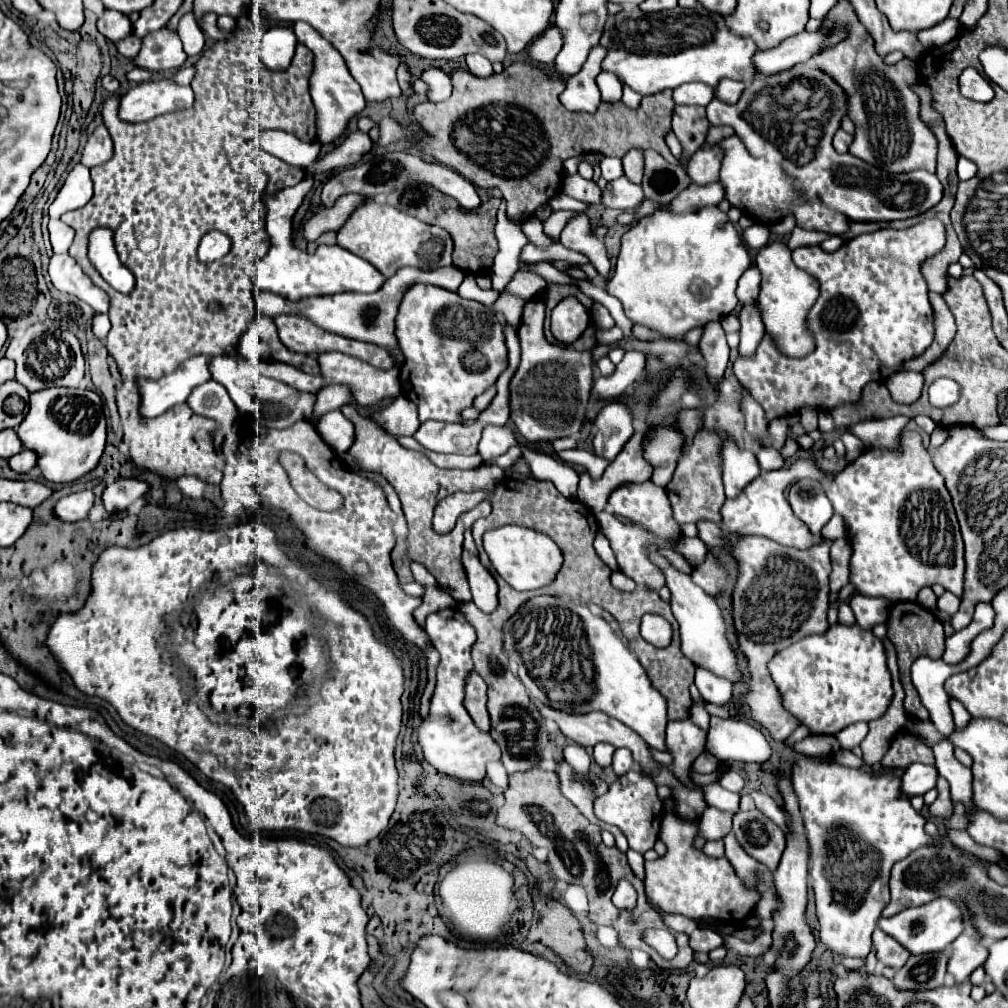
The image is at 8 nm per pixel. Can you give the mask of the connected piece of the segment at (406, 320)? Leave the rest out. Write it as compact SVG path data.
M414 284L400 304L396 316L396 338L406 356L406 362L400 366L400 384L402 394L418 406L420 422L438 420L438 422L462 422L460 412L472 406L472 400L486 392L500 372L506 368L506 344L504 330L494 312L486 310L482 304L472 300L462 300L456 292L444 290L432 284Z

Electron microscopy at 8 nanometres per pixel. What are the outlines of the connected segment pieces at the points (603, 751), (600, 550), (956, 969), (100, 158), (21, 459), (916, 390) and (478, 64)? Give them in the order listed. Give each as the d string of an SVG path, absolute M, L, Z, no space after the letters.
M606 742L596 744L596 746L594 746L594 752L592 752L596 764L602 766L602 768L612 764L612 754L614 754L614 746L612 746L612 744L606 744Z
M594 542L594 550L596 550L598 558L600 558L600 560L604 560L608 568L612 568L612 572L620 570L620 568L618 568L618 564L616 564L616 556L614 556L614 552L612 552L612 548L610 548L610 544L608 544L608 542Z
M964 932L952 942L948 974L954 976L956 984L962 984L978 966L984 964L986 956L988 956L988 950L980 944L978 936Z
M98 126L90 134L88 144L86 144L84 152L82 152L82 164L88 166L88 168L94 168L94 166L100 166L100 164L108 162L112 156L114 156L112 138L110 138L106 126Z
M22 450L18 456L12 456L10 460L10 468L18 474L28 474L34 466L36 466L36 456L30 450Z
M902 372L900 376L890 376L888 388L890 396L898 404L912 404L920 398L924 386L922 372Z
M478 54L466 56L466 66L468 66L468 70L470 70L474 76L478 76L478 78L488 78L490 74L494 74L492 62L486 60L484 56L478 56Z

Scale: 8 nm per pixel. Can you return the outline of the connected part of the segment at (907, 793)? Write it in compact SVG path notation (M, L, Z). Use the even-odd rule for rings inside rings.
M912 764L910 768L906 768L906 772L900 778L900 782L902 782L900 794L904 798L924 796L930 788L936 786L936 778L938 778L938 772L936 772L934 766Z

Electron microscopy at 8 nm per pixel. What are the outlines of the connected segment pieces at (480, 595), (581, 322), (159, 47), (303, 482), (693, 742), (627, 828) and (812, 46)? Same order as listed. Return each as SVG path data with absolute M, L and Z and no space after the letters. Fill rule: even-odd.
M466 530L464 533L462 564L466 566L474 604L482 612L492 612L498 606L498 598L496 598L498 586L496 586L496 580L492 578L492 574L478 560L478 552L474 546L471 530Z
M566 296L552 310L550 324L552 324L552 334L558 342L572 344L588 328L590 312L584 308L584 304L580 300L576 300L574 296Z
M162 28L162 32L142 38L142 52L138 54L138 58L134 58L134 62L140 68L158 72L182 66L186 62L186 54L182 50L178 34Z
M292 456L292 462L284 462L286 472L290 474L292 488L308 502L310 506L318 510L336 510L342 506L342 496L328 486L324 486L304 464L300 456Z
M690 718L670 720L666 726L666 748L674 758L674 774L686 786L692 786L688 778L688 764L692 764L694 758L706 750L706 734Z
M636 768L620 776L616 782L610 784L610 790L596 798L594 802L594 814L608 824L618 826L624 836L628 838L628 844L632 850L644 854L654 848L654 842L658 840L658 830L660 830L660 820L662 820L662 802L656 796L656 786L650 778L642 776Z
M820 30L812 32L812 34L800 32L796 36L782 40L778 46L774 46L770 50L758 50L752 58L752 64L758 74L782 72L796 64L808 62L820 48L842 40L842 36L844 36L844 32L834 32L830 36L820 34Z

